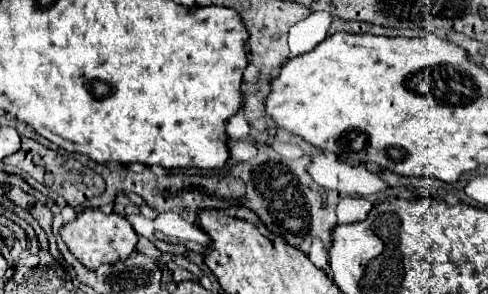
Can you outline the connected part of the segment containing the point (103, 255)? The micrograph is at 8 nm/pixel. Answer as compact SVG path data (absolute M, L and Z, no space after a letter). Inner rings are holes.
M84 210L78 218L60 228L60 236L70 248L70 252L90 270L96 270L100 264L116 264L124 262L136 248L138 236L128 224L124 216L118 214L104 214L102 210Z

